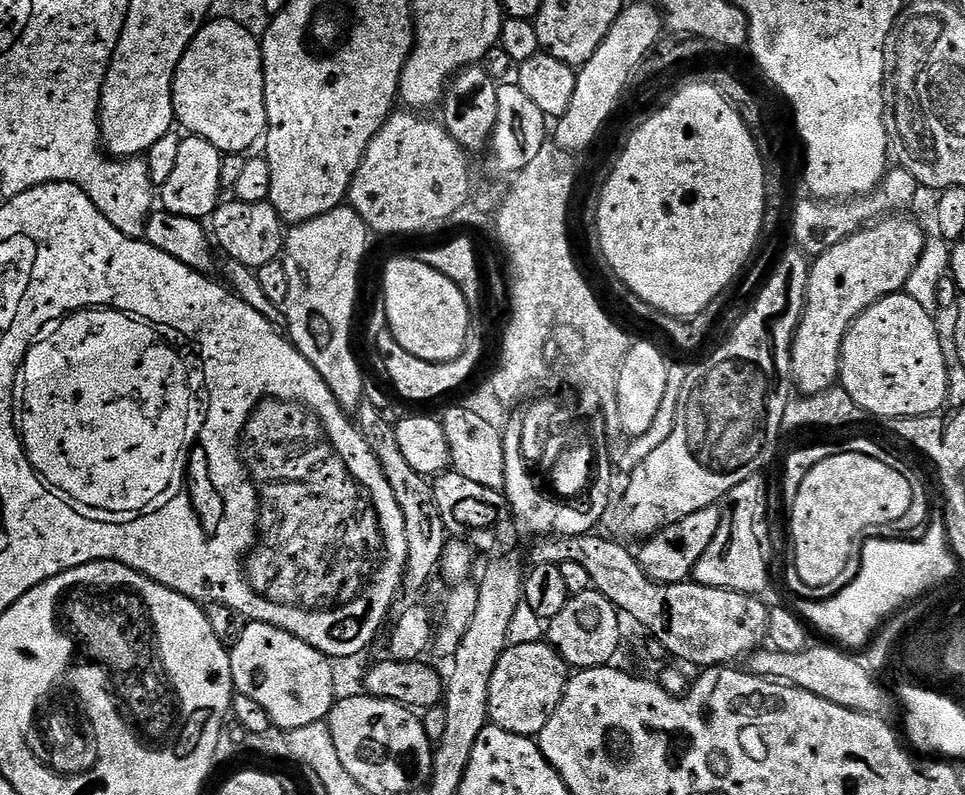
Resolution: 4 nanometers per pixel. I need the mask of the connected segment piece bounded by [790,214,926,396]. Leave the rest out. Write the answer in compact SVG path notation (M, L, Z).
M892 214L877 219L811 261L804 314L792 338L790 380L797 393L814 396L833 387L840 379L840 351L850 326L883 296L904 292L926 239L926 232L906 217Z

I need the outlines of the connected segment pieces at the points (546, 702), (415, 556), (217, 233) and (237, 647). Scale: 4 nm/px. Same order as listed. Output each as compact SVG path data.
M548 642L505 648L490 678L489 721L497 724L502 730L510 730L514 734L539 737L546 722L550 722L554 710L558 710L569 679L568 664Z
M361 403L355 409L354 423L360 429L360 434L366 438L368 445L374 450L390 486L394 490L394 498L398 498L398 506L402 506L402 518L406 522L406 546L408 557L406 558L406 570L404 571L403 595L416 596L435 577L440 570L440 559L444 553L444 547L448 545L450 533L444 528L443 516L439 513L435 502L434 490L429 477L418 474L418 470L410 467L398 446L398 434L396 425L390 419L380 413L376 404Z
M235 198L225 199L210 217L210 236L215 247L219 251L221 248L228 260L242 262L247 268L261 268L266 262L281 259L285 235L286 225L268 200L242 202Z
M245 623L242 634L231 645L228 657L232 687L239 695L254 698L277 729L291 730L327 721L338 699L333 661L294 634L269 624Z

